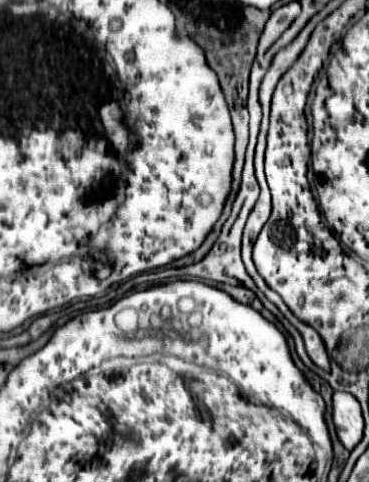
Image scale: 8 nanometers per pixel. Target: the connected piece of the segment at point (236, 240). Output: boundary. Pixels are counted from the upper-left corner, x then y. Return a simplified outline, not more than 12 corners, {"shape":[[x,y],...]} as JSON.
{"shape":[[247,215],[225,243],[195,265],[142,273],[119,286],[124,296],[168,278],[211,279],[257,291],[241,261]]}

